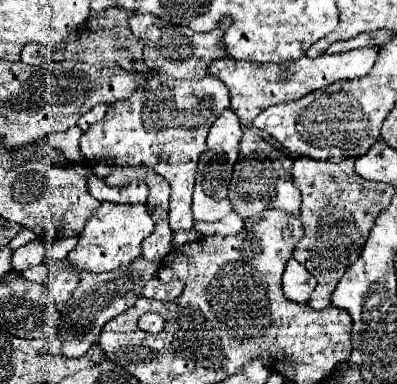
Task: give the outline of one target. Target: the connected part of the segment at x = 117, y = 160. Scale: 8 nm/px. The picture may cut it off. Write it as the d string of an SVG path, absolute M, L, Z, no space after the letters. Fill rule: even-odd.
M152 71L150 77L146 79L146 83L144 83L142 87L138 87L128 99L122 99L122 101L116 101L116 103L108 105L108 111L106 111L104 119L100 119L98 123L90 125L88 131L84 131L84 135L82 135L82 139L80 139L80 149L82 149L82 155L84 155L84 164L91 167L92 171L93 166L97 163L109 165L111 167L111 174L109 175L112 175L113 168L116 167L116 173L119 174L112 175L112 177L121 177L121 175L123 177L124 173L126 173L126 169L130 169L130 167L140 167L140 169L142 169L142 167L150 167L150 169L154 169L154 171L160 173L160 175L170 183L170 187L172 187L172 197L170 197L170 227L172 227L172 231L188 231L188 229L194 227L194 219L192 219L190 203L192 203L192 189L194 189L194 179L196 179L196 163L198 163L198 157L204 153L204 147L206 147L206 135L208 135L210 125L214 123L214 119L218 119L218 115L220 115L226 107L230 107L230 95L228 95L224 83L218 81L214 75L206 75L206 77L202 77L202 79L178 81L178 79L170 77L170 75L162 75L162 73Z

